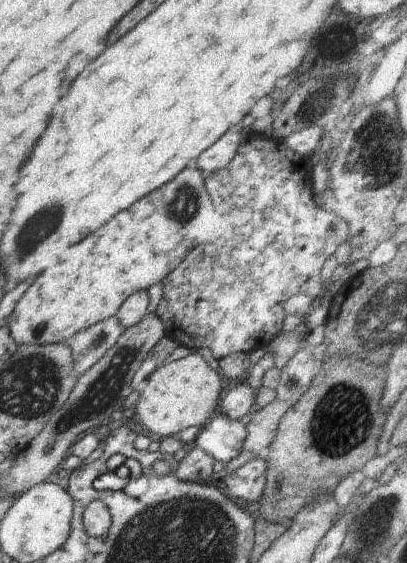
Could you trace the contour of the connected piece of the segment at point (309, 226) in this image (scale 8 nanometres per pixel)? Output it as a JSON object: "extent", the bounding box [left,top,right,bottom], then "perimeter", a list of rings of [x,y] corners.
{"extent":[156,134,348,361],"perimeter":[[[257,134],[255,138],[249,138],[244,143],[238,144],[238,151],[225,168],[212,173],[202,173],[206,192],[209,193],[213,205],[213,230],[209,234],[209,242],[213,242],[213,246],[211,244],[195,246],[195,250],[191,250],[191,254],[162,280],[163,294],[156,309],[158,317],[164,324],[167,337],[170,336],[179,345],[192,350],[209,349],[218,361],[227,355],[251,353],[258,348],[265,349],[275,337],[283,332],[283,320],[287,315],[284,311],[285,303],[289,302],[290,298],[296,294],[316,297],[321,292],[319,274],[321,274],[325,260],[329,256],[333,256],[335,250],[348,240],[347,223],[335,213],[323,210],[313,201],[315,194],[312,188],[312,167],[314,162],[310,157],[296,153],[287,147],[285,141],[278,136],[267,137]]]}

